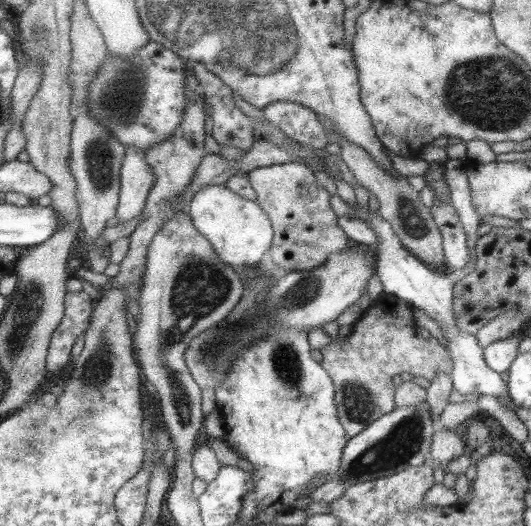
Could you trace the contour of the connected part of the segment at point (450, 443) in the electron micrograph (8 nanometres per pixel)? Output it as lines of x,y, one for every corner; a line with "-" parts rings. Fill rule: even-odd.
438,426
432,437
432,448
429,454
429,462
433,466
446,466
448,461
459,457
464,453
466,442
459,437
455,429
448,430

